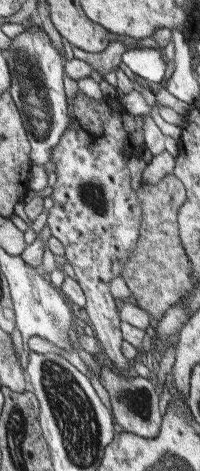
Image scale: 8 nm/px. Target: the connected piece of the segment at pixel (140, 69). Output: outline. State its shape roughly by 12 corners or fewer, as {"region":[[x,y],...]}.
{"region":[[148,46],[127,48],[121,62],[145,82],[161,83],[166,63]]}

